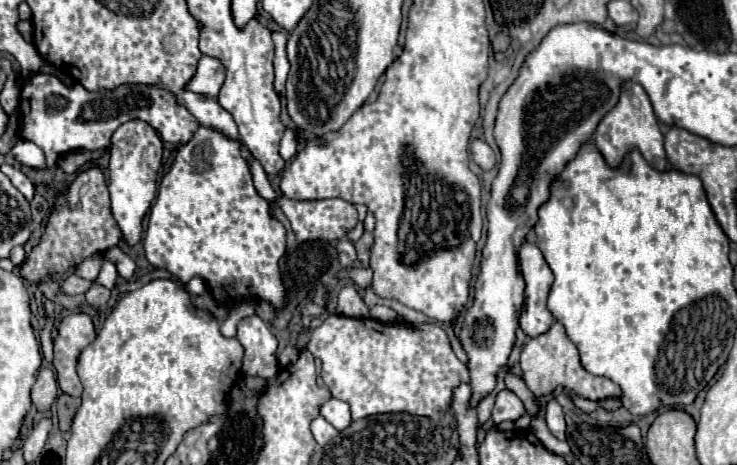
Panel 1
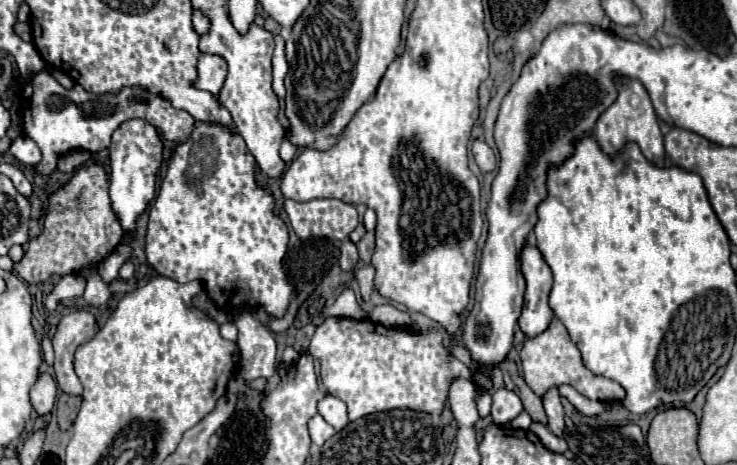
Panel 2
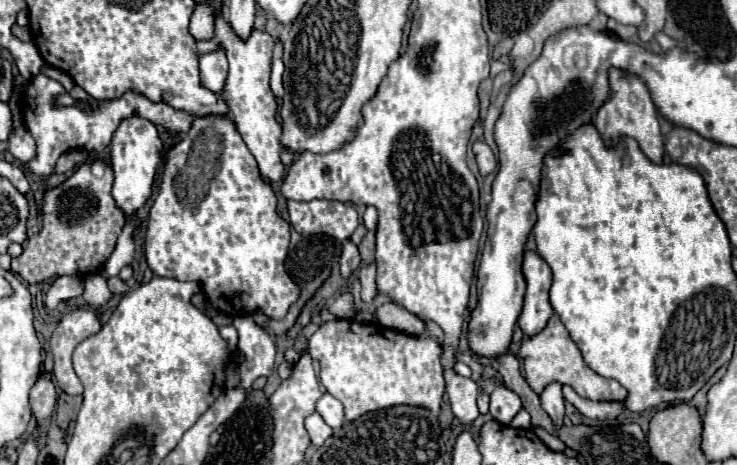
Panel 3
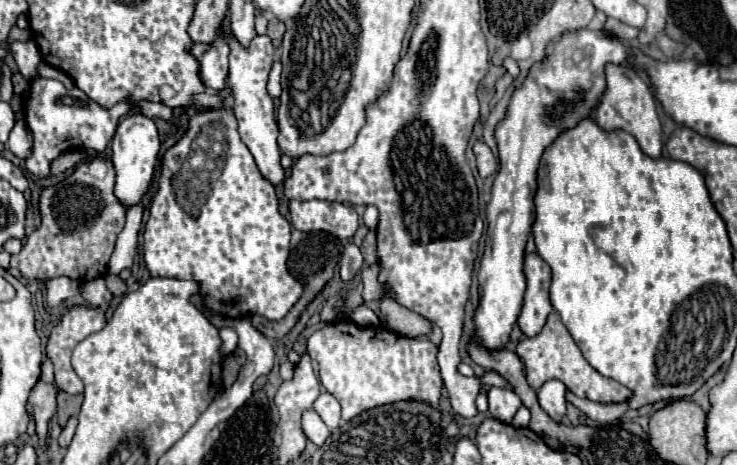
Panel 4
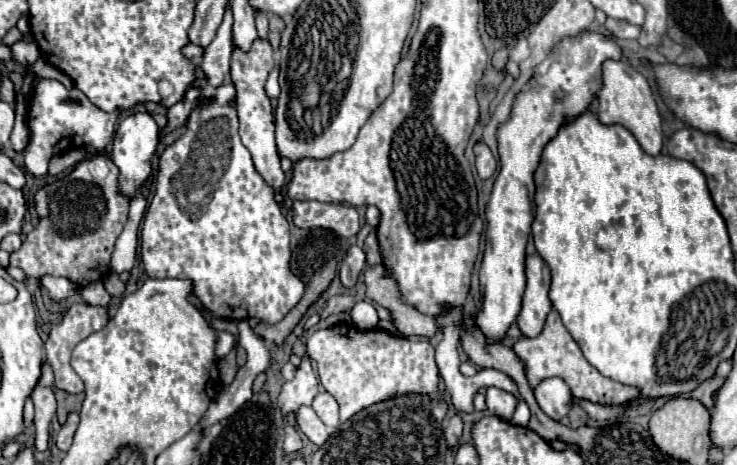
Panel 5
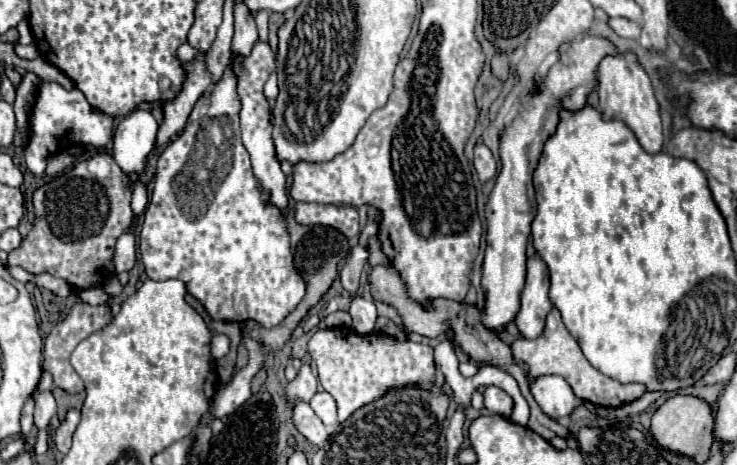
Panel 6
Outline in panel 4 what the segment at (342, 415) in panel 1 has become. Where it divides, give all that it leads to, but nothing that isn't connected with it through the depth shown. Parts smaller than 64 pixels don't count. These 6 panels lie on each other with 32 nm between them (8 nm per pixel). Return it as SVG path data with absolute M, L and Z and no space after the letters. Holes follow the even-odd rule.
M322 392L314 402L314 410L318 412L318 416L324 420L328 428L334 430L340 426L340 404L332 394Z

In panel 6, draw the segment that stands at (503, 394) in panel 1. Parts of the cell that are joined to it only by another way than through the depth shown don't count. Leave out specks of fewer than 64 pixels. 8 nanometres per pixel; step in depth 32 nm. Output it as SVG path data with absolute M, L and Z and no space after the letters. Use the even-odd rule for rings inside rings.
M488 386L484 390L484 408L490 412L490 414L502 414L506 418L510 418L510 412L512 412L512 398L496 388L496 386Z

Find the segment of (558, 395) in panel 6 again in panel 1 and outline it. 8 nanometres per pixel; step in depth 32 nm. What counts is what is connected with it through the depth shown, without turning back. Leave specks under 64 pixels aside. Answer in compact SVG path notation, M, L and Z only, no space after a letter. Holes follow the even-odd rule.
M552 396L548 402L546 402L546 424L550 428L550 432L564 440L566 438L566 422L564 422L564 412L562 412L562 406L558 404L556 396Z

